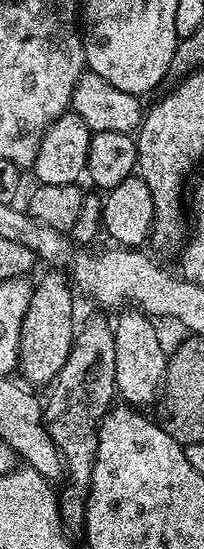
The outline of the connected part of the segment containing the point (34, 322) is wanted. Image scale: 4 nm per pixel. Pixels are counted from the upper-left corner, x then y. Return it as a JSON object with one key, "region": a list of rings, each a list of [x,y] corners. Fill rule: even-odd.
{"region":[[[60,271],[48,272],[33,286],[30,306],[23,317],[18,366],[19,372],[24,373],[27,377],[25,380],[33,386],[47,386],[55,382],[69,358],[76,330],[72,293],[74,291],[67,274]]]}

